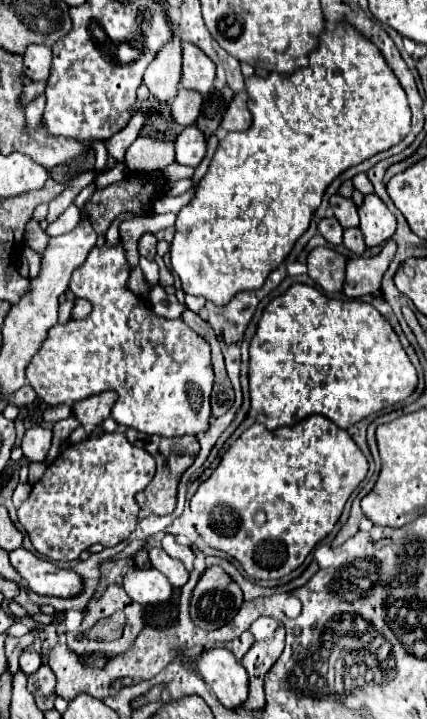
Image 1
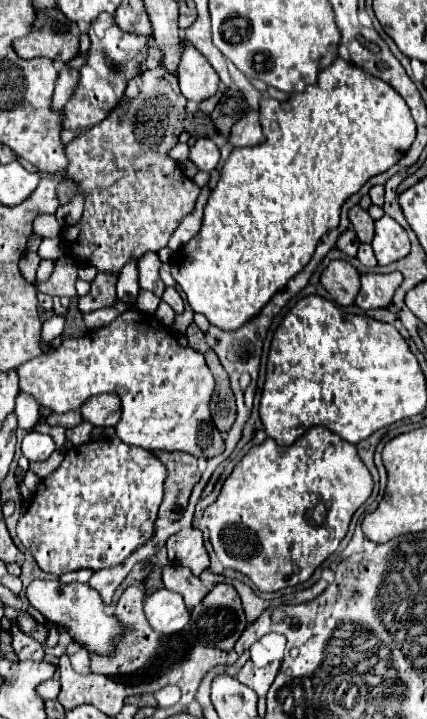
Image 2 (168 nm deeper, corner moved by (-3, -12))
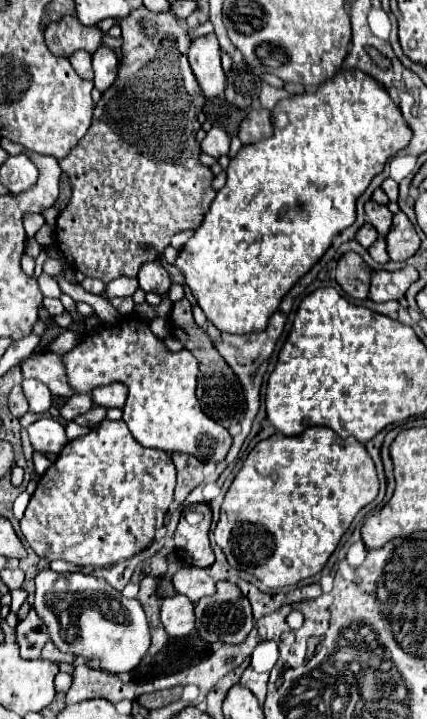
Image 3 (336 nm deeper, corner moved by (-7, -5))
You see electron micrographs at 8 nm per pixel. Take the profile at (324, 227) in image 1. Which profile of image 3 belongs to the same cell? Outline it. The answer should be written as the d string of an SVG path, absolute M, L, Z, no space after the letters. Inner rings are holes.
M365 223L359 231L357 231L357 241L367 249L371 243L375 243L377 241L377 231L373 229L373 225L371 223Z

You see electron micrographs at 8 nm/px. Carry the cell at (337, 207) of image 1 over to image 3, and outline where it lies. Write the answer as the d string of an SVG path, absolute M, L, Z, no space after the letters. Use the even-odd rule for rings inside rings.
M375 201L365 203L365 213L367 213L369 223L379 231L379 237L385 237L389 233L389 227L391 227L393 213L385 205L379 205Z

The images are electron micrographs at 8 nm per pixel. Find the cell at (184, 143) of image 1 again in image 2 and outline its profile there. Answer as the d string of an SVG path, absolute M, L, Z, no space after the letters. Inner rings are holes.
M199 138L189 148L189 160L197 166L197 170L211 172L219 162L219 148L209 138Z

